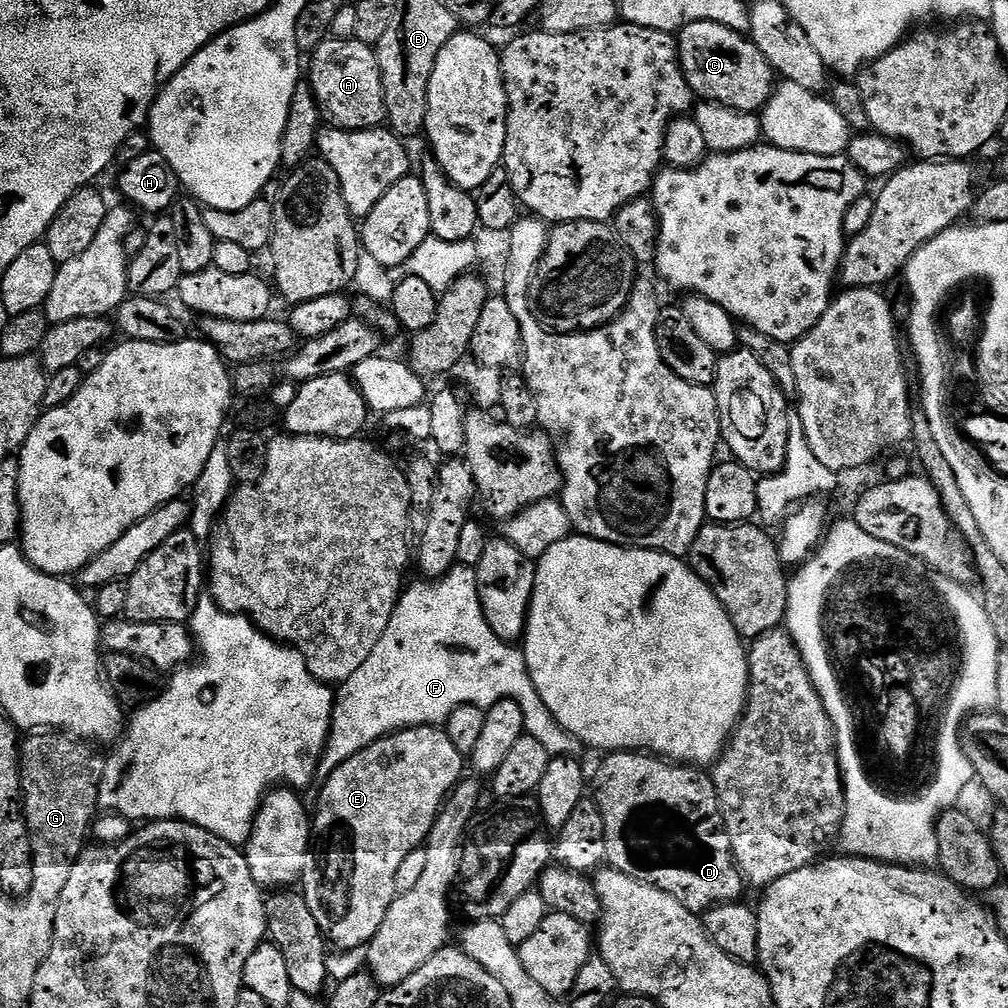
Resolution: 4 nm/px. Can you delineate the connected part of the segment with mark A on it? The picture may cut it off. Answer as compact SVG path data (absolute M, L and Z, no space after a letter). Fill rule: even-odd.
M355 38L321 42L311 53L312 93L320 107L320 119L325 125L359 132L362 128L379 128L385 123L384 87L380 63L373 45Z

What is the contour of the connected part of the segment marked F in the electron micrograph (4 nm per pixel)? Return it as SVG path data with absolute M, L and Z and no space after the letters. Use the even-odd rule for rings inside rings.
M457 566L444 576L420 578L417 584L411 584L401 591L394 614L382 638L378 638L378 646L370 650L370 658L366 658L366 662L362 662L362 666L358 666L358 670L350 674L346 683L335 689L330 734L311 787L316 790L321 788L330 774L334 774L334 770L338 770L342 762L346 762L346 758L354 758L358 750L366 750L366 746L378 742L382 737L399 732L401 728L443 725L450 714L458 710L458 706L467 704L487 710L503 700L518 702L524 715L524 731L527 735L538 738L538 742L546 746L553 758L575 757L582 745L557 722L550 710L546 710L546 702L542 702L530 678L523 651L515 643L498 638L498 634L490 630L490 622L486 622L478 594L475 567Z

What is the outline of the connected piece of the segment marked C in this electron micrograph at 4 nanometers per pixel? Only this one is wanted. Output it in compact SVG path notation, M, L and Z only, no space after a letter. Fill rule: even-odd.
M690 22L678 33L680 49L680 65L684 71L686 82L692 88L693 97L701 101L713 100L716 104L725 104L743 112L759 113L768 105L772 89L778 83L778 77L772 71L770 62L758 50L758 46L745 33L735 32L718 22Z

